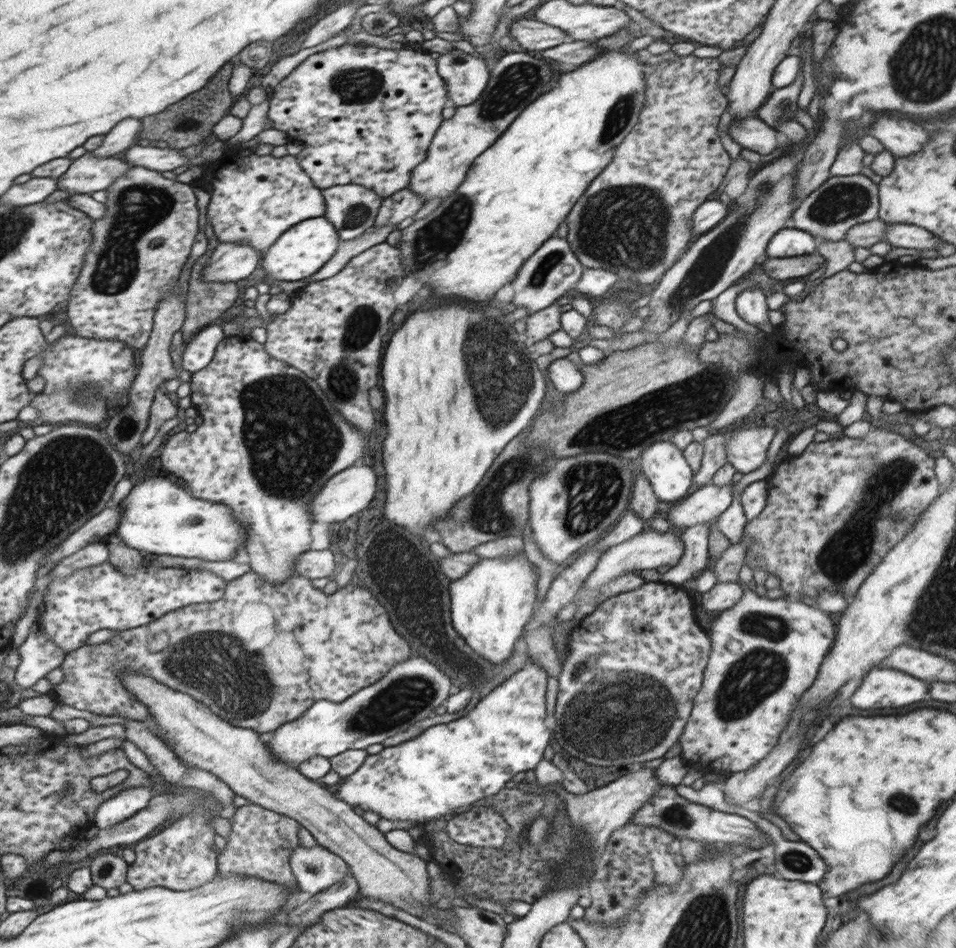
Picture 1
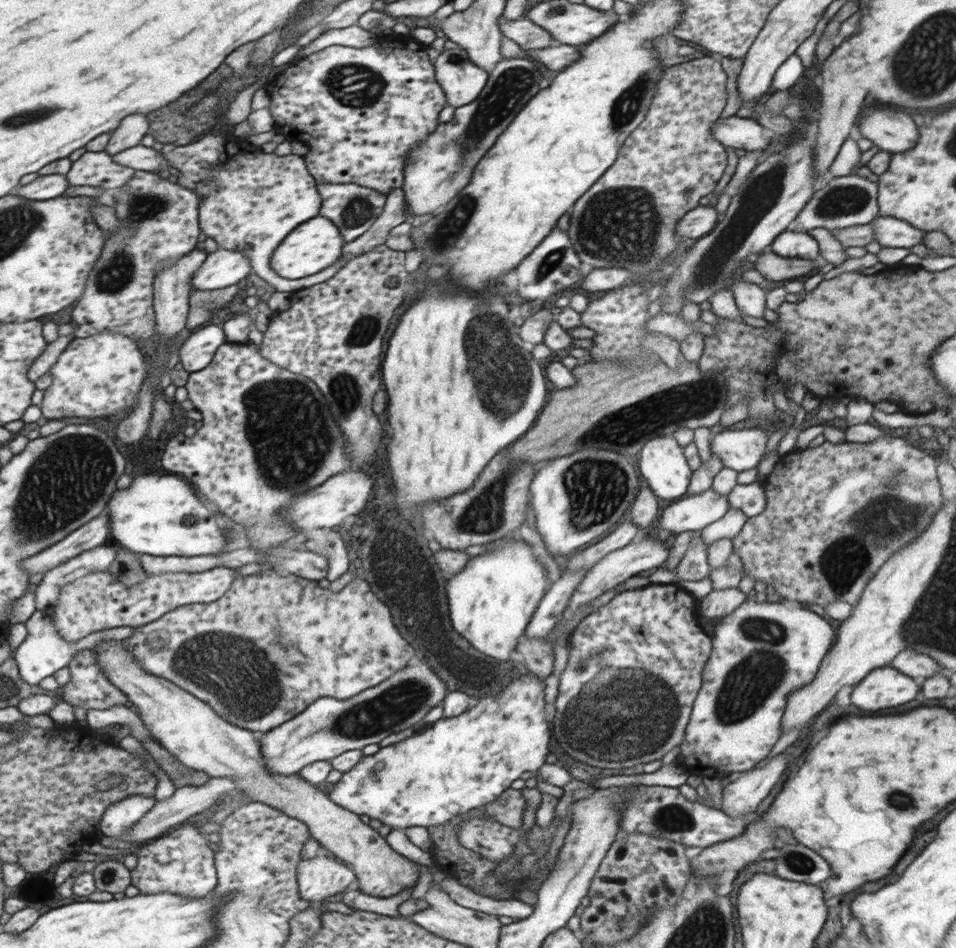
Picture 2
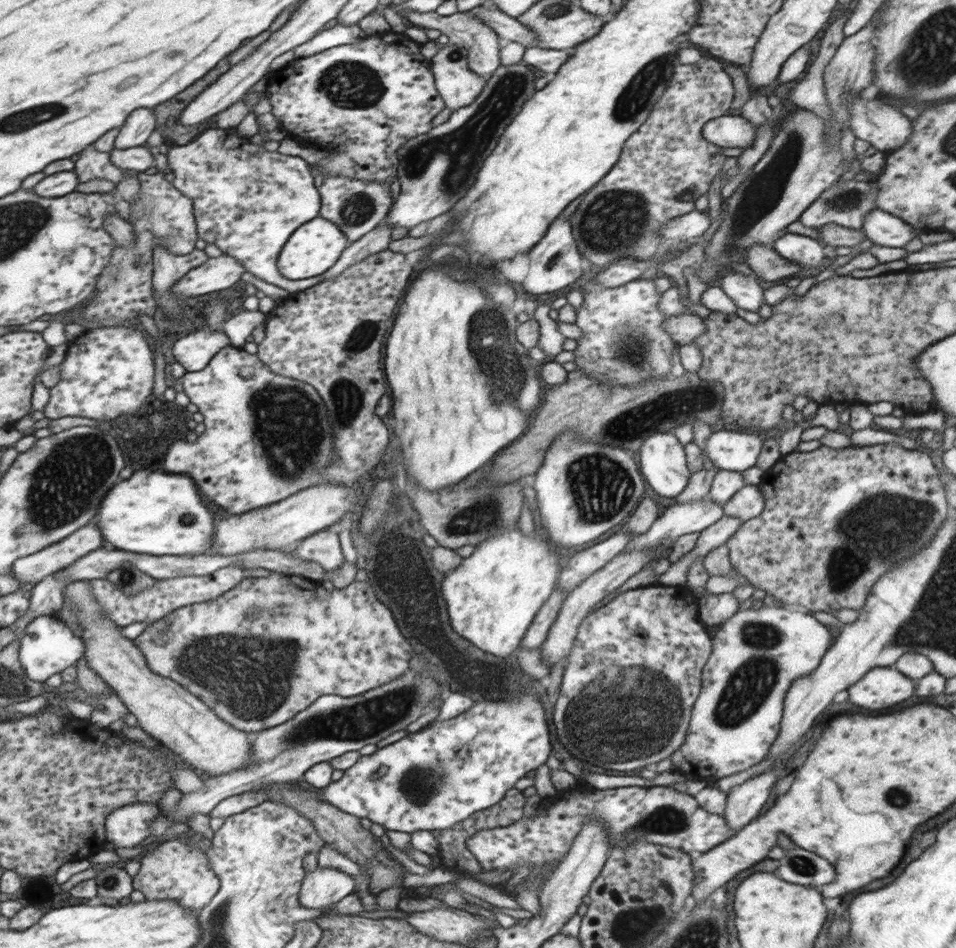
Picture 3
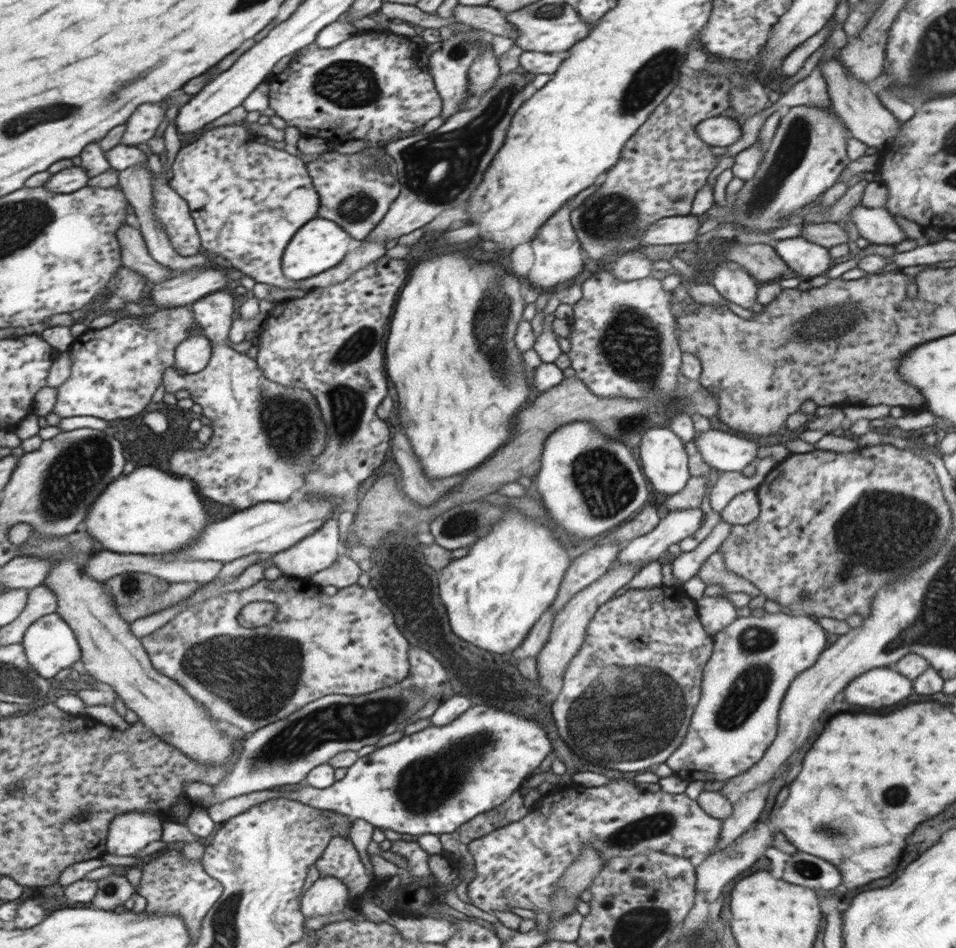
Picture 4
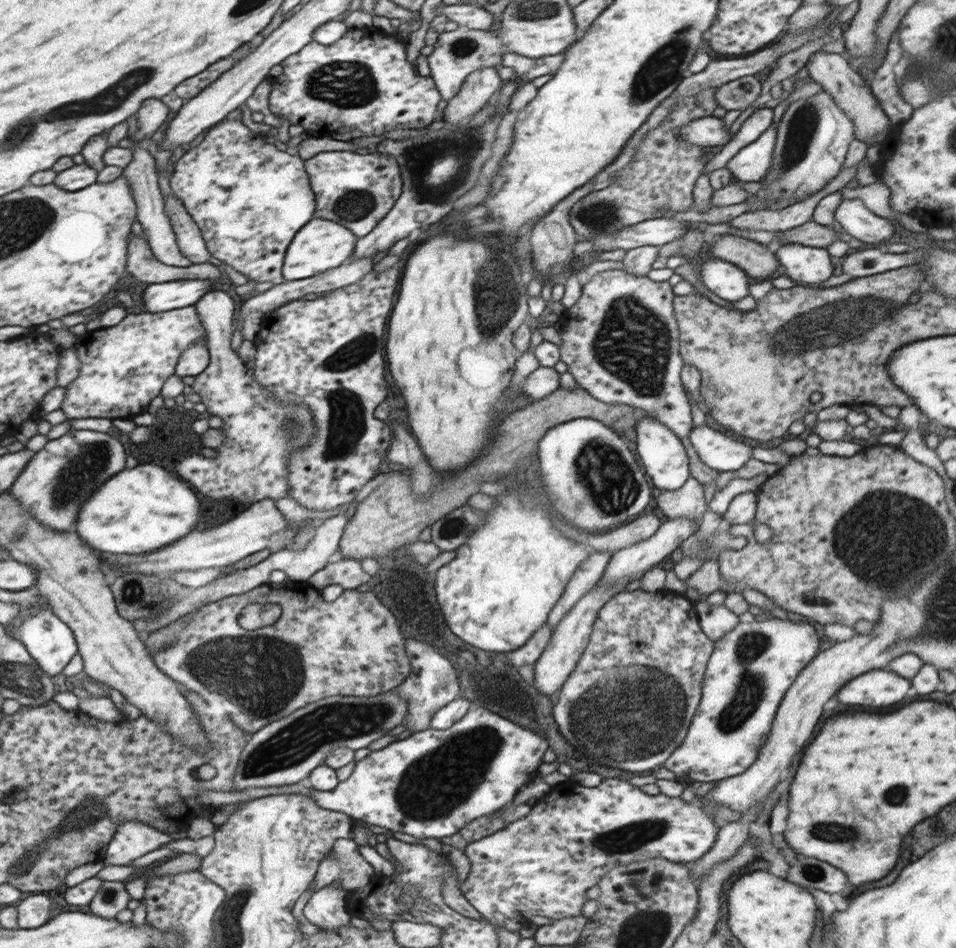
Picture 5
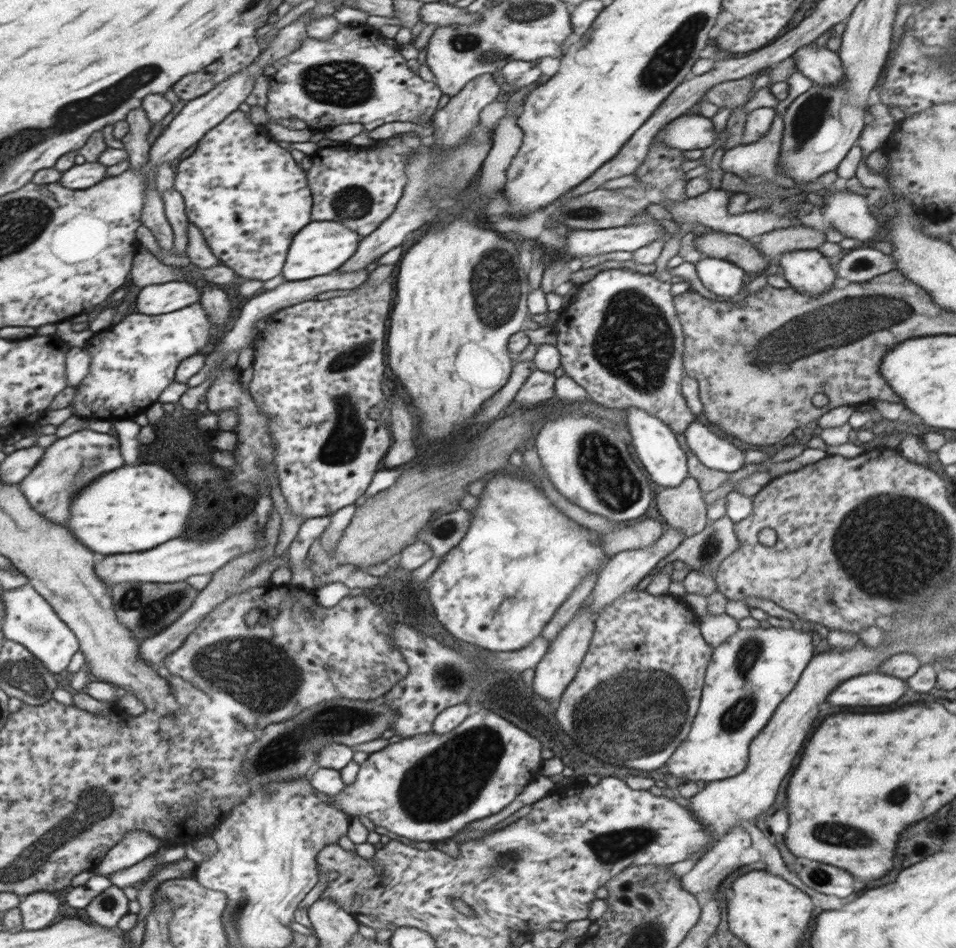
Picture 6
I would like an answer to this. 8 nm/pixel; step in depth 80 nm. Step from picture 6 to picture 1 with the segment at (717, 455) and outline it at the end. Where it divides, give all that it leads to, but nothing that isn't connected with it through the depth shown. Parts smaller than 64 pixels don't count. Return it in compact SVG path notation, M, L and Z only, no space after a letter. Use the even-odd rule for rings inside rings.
M760 427L736 432L726 444L727 462L744 475L760 468L768 459L767 452L776 431L774 427Z

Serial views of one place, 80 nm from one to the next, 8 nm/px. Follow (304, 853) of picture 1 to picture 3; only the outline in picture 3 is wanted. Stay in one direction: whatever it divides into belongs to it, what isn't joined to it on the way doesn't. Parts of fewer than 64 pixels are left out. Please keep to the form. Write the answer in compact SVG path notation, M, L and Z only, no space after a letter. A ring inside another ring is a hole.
M318 866L315 871L310 871L306 874L300 888L299 902L302 907L308 909L323 909L332 907L353 893L355 887L355 880L345 872L330 868L329 866Z

